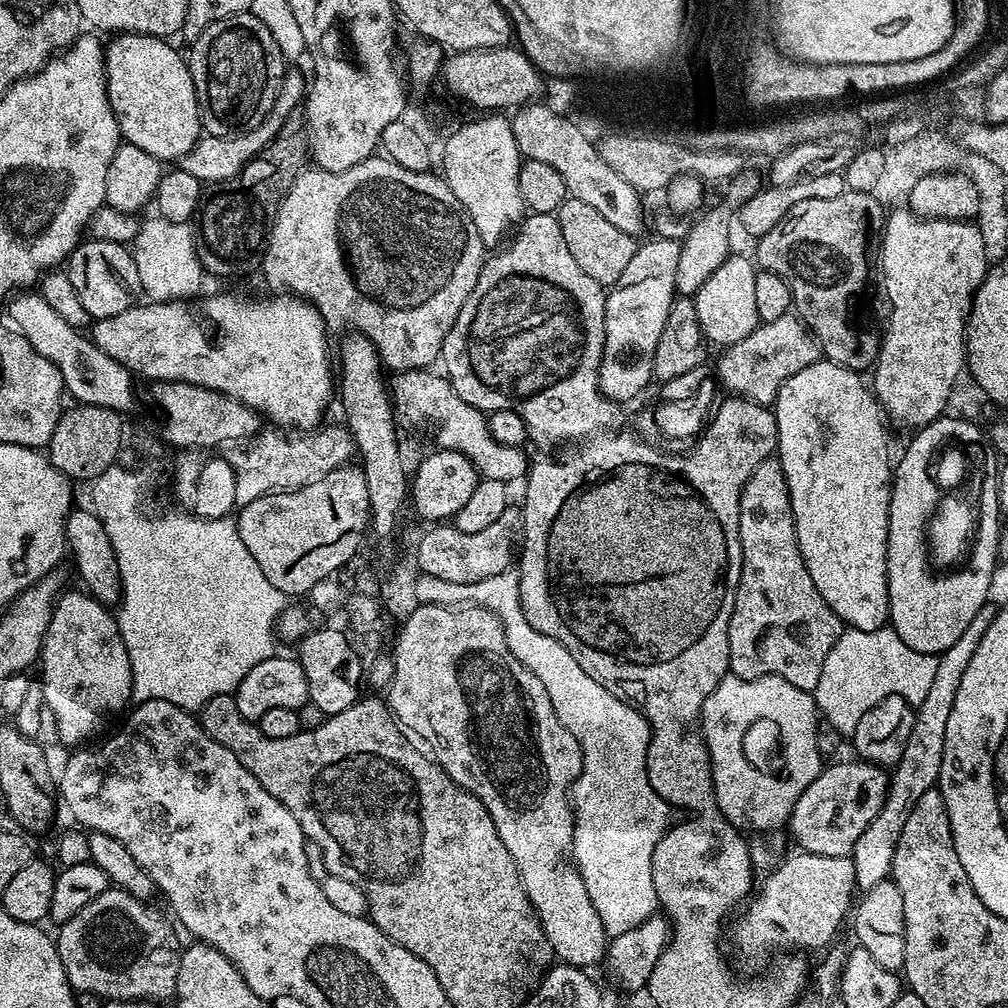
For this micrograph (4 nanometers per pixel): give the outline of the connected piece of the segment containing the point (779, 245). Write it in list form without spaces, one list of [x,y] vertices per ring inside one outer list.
[[[846,190],[838,194],[838,198],[806,198],[806,202],[798,202],[798,206],[794,206],[794,210],[790,210],[790,214],[786,214],[786,218],[774,226],[774,230],[755,241],[755,263],[763,271],[778,274],[778,278],[790,286],[795,315],[816,339],[823,359],[858,373],[863,373],[864,368],[871,369],[880,352],[881,333],[872,329],[870,321],[860,320],[856,303],[868,284],[868,231],[871,228],[879,229],[885,219],[885,205],[876,201],[871,192]]]

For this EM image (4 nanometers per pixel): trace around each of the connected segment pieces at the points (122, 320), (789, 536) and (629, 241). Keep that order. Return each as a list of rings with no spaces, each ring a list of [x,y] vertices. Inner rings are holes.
[[[272,294],[269,300],[243,300],[240,296],[208,296],[200,300],[196,305],[187,299],[168,300],[164,303],[148,302],[137,303],[127,308],[122,314],[114,314],[110,318],[96,320],[90,328],[90,339],[96,344],[98,350],[102,350],[110,358],[124,364],[129,372],[137,377],[149,376],[152,382],[190,382],[194,386],[206,386],[210,390],[218,390],[222,394],[234,397],[241,404],[250,406],[255,412],[259,412],[265,421],[273,420],[273,425],[284,430],[312,430],[321,423],[324,411],[328,408],[328,399],[334,396],[334,372],[328,369],[328,336],[324,320],[320,317],[320,311],[301,300],[299,296],[291,294]]]
[[[779,459],[763,460],[750,474],[740,495],[740,541],[742,542],[742,570],[736,591],[734,610],[728,627],[728,670],[743,680],[759,676],[781,676],[798,690],[815,693],[818,678],[822,674],[822,662],[826,654],[838,642],[842,625],[840,619],[826,606],[818,586],[806,570],[806,562],[800,553],[796,537],[796,519],[792,513],[790,490],[786,486],[786,474]]]
[[[571,198],[564,200],[554,215],[558,226],[562,226],[562,238],[566,241],[574,262],[578,262],[578,266],[582,266],[582,270],[586,270],[594,282],[605,286],[616,284],[618,278],[622,278],[630,258],[634,258],[638,247],[637,237],[618,230],[618,226],[613,226],[607,218],[602,218],[594,206],[586,206],[586,202]]]

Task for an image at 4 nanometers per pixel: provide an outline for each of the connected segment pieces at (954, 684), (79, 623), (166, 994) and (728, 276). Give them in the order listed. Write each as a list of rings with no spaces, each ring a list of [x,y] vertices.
[[[992,606],[978,610],[978,614],[974,614],[974,622],[966,626],[962,638],[958,638],[958,642],[954,642],[950,650],[939,653],[940,662],[934,683],[924,701],[915,709],[916,721],[912,733],[910,738],[906,738],[902,758],[894,765],[894,771],[891,773],[888,798],[878,818],[874,818],[874,822],[870,822],[866,830],[862,830],[858,842],[851,850],[857,889],[867,890],[878,886],[878,882],[889,879],[894,850],[898,846],[902,826],[906,826],[906,818],[910,818],[910,810],[914,810],[918,798],[922,798],[926,790],[937,787],[946,742],[946,721],[950,719],[954,697],[958,695],[958,686],[962,683],[962,674],[966,674],[966,666],[970,666],[970,658],[974,658],[974,650],[978,650],[978,642],[982,642],[982,634],[986,634],[996,614],[997,609]]]
[[[83,590],[65,591],[56,602],[50,618],[50,626],[44,635],[44,645],[40,651],[39,667],[44,667],[44,707],[56,719],[56,732],[68,744],[80,746],[104,724],[104,716],[115,712],[123,713],[132,700],[132,667],[126,646],[122,642],[116,616],[105,605],[99,604],[93,596]]]
[[[110,886],[94,902],[86,902],[74,918],[59,925],[55,933],[56,949],[62,958],[62,966],[66,970],[66,978],[73,992],[96,994],[104,1001],[110,1000],[155,1000],[171,1001],[176,995],[178,982],[178,966],[181,949],[176,948],[176,936],[164,916],[151,903],[134,898],[120,888]]]
[[[729,255],[726,262],[706,280],[696,291],[694,301],[697,308],[698,322],[704,333],[705,341],[712,340],[719,346],[742,342],[760,324],[758,309],[754,303],[757,265],[744,256]]]

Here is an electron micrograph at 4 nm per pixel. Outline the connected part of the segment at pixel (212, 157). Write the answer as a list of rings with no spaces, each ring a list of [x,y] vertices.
[[[285,71],[284,80],[280,83],[280,89],[274,98],[274,106],[270,110],[270,114],[266,114],[266,118],[262,122],[258,122],[258,126],[254,126],[254,130],[239,132],[236,136],[201,135],[199,144],[194,145],[178,161],[179,168],[186,170],[186,174],[192,174],[194,178],[198,178],[202,184],[214,185],[234,178],[255,156],[260,154],[262,149],[271,144],[279,134],[280,127],[284,125],[288,115],[301,107],[305,96],[306,76],[304,80],[304,76],[300,72]]]

